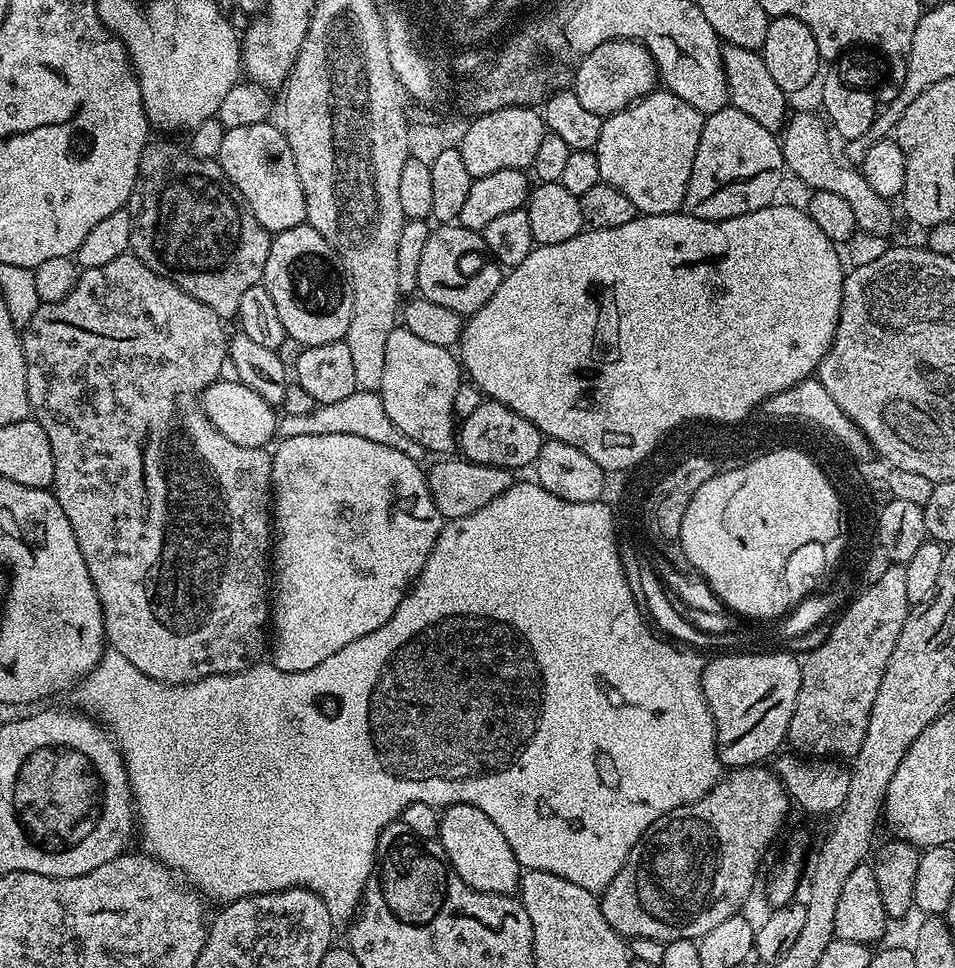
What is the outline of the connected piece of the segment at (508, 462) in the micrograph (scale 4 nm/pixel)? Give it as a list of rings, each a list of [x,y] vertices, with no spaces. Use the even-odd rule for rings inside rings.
[[[487,398],[481,402],[478,410],[474,410],[474,414],[470,414],[470,418],[460,420],[458,424],[459,455],[470,462],[491,468],[531,469],[545,439],[534,422],[522,418],[522,414],[514,414],[510,406],[502,406],[502,402]]]

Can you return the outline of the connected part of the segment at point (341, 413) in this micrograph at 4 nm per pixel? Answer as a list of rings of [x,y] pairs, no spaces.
[[[356,391],[341,401],[316,405],[306,414],[296,414],[296,435],[314,434],[353,434],[358,438],[369,439],[370,442],[390,446],[391,449],[400,450],[416,463],[421,463],[427,457],[427,452],[418,442],[408,438],[398,426],[391,422],[389,414],[377,391]]]

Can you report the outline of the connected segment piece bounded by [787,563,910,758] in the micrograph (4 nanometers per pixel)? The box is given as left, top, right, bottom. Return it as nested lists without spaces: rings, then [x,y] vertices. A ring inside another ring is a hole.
[[[891,563],[878,582],[857,595],[844,609],[828,637],[808,657],[803,657],[800,665],[798,702],[794,702],[787,743],[792,744],[793,753],[801,756],[851,758],[858,754],[862,738],[866,738],[870,706],[874,706],[878,686],[882,686],[886,662],[890,662],[894,642],[898,642],[898,634],[902,634],[902,626],[910,614],[903,564]]]

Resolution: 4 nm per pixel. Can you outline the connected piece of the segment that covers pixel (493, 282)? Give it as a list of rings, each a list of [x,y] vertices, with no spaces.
[[[456,222],[433,227],[418,261],[416,292],[425,300],[446,306],[446,310],[459,312],[465,318],[471,316],[492,297],[505,278],[501,265],[495,262],[484,264],[485,257],[476,256],[484,251],[484,238],[479,232],[461,228]]]

